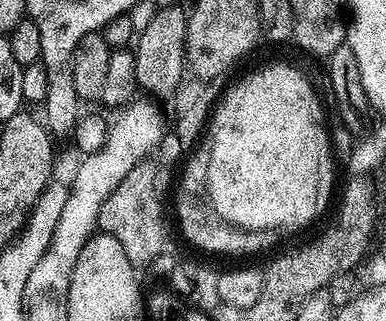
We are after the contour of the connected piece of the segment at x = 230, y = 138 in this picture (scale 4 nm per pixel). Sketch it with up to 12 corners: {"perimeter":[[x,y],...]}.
{"perimeter":[[290,65],[213,106],[209,200],[274,231],[314,213],[322,127]]}

